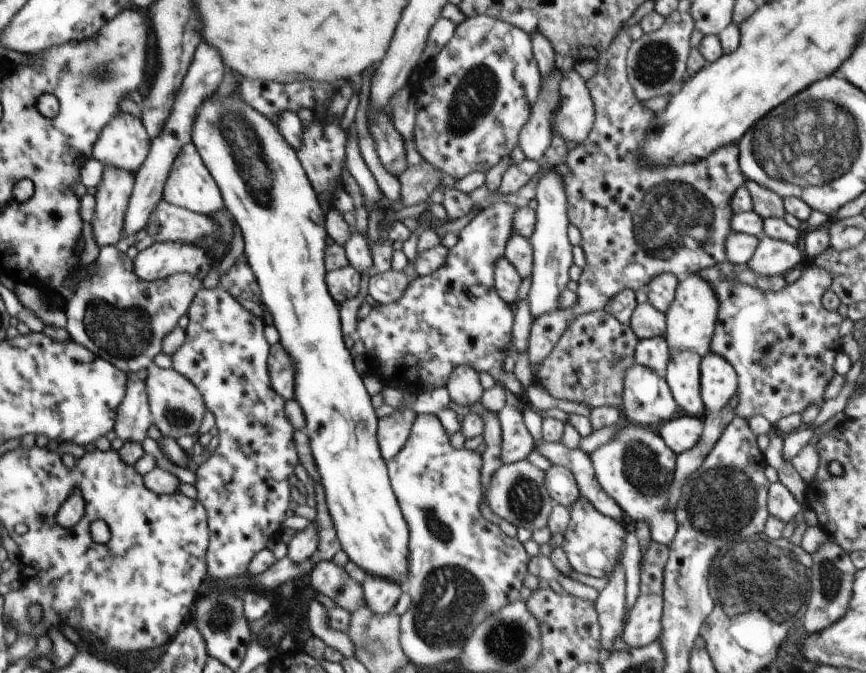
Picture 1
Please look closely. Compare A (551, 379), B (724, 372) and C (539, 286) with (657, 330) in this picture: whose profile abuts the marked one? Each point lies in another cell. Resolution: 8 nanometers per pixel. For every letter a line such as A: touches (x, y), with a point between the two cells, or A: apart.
A: touches (633, 332)
B: apart
C: apart

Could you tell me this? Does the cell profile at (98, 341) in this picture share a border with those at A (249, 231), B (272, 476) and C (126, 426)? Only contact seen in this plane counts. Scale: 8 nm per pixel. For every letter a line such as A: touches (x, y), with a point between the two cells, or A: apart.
A: apart
B: touches (192, 300)
C: touches (137, 371)

